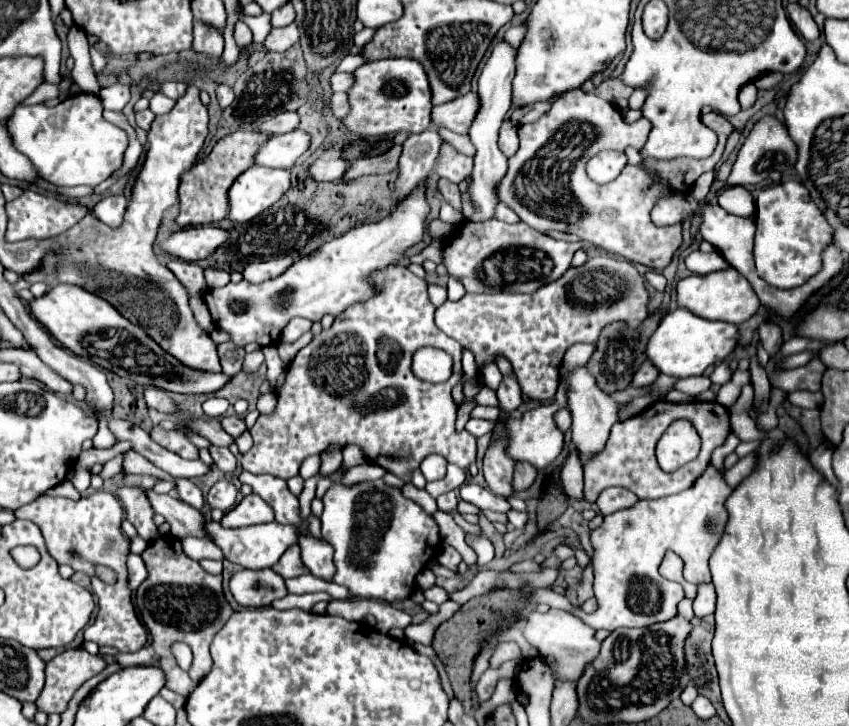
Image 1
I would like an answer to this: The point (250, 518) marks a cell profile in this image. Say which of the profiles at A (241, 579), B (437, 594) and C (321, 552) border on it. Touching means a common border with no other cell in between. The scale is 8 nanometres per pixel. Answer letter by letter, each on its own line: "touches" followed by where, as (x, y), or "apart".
A: apart
B: apart
C: apart

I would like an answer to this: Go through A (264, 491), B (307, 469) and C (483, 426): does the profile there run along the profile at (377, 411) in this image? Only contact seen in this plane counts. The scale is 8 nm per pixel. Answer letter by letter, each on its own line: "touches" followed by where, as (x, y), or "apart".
A: touches (266, 473)
B: touches (303, 461)
C: touches (471, 433)

